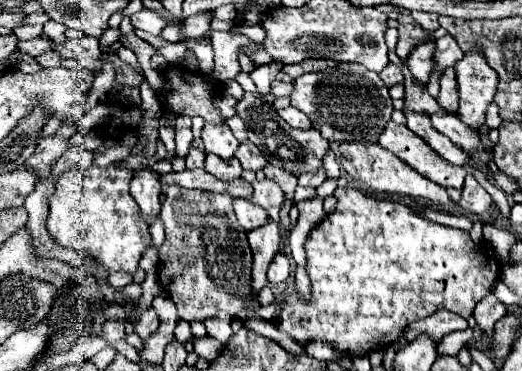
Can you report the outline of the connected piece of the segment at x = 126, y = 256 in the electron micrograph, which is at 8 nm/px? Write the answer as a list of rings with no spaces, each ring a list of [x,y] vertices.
[[[121,161],[111,163],[109,167],[93,165],[85,171],[73,167],[63,173],[49,199],[47,229],[59,245],[73,247],[95,257],[109,271],[127,271],[133,275],[143,251],[151,245],[151,233],[137,201],[129,193],[133,171],[119,163]]]

